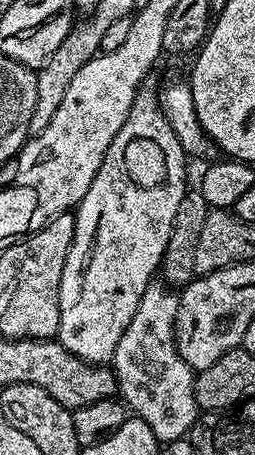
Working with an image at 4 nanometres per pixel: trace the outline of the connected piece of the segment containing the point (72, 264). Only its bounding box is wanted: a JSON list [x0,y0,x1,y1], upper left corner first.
[56,87,188,365]

